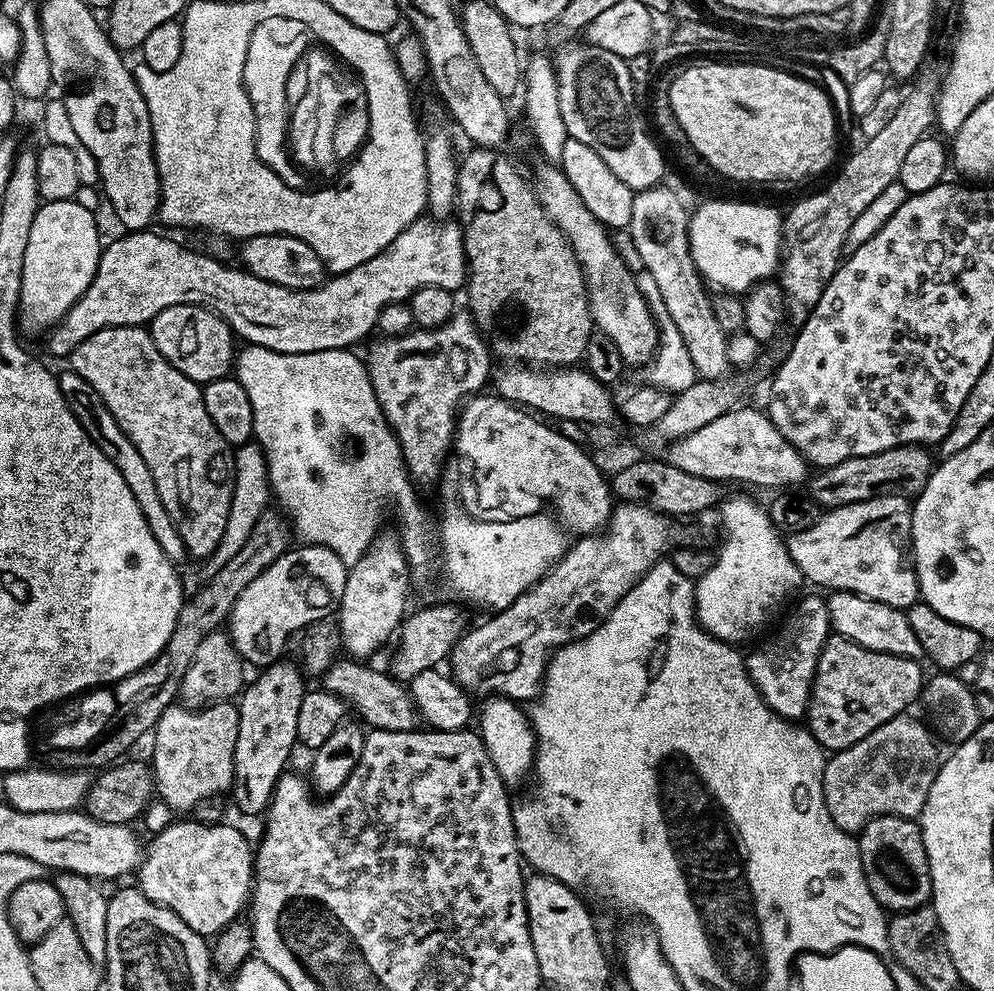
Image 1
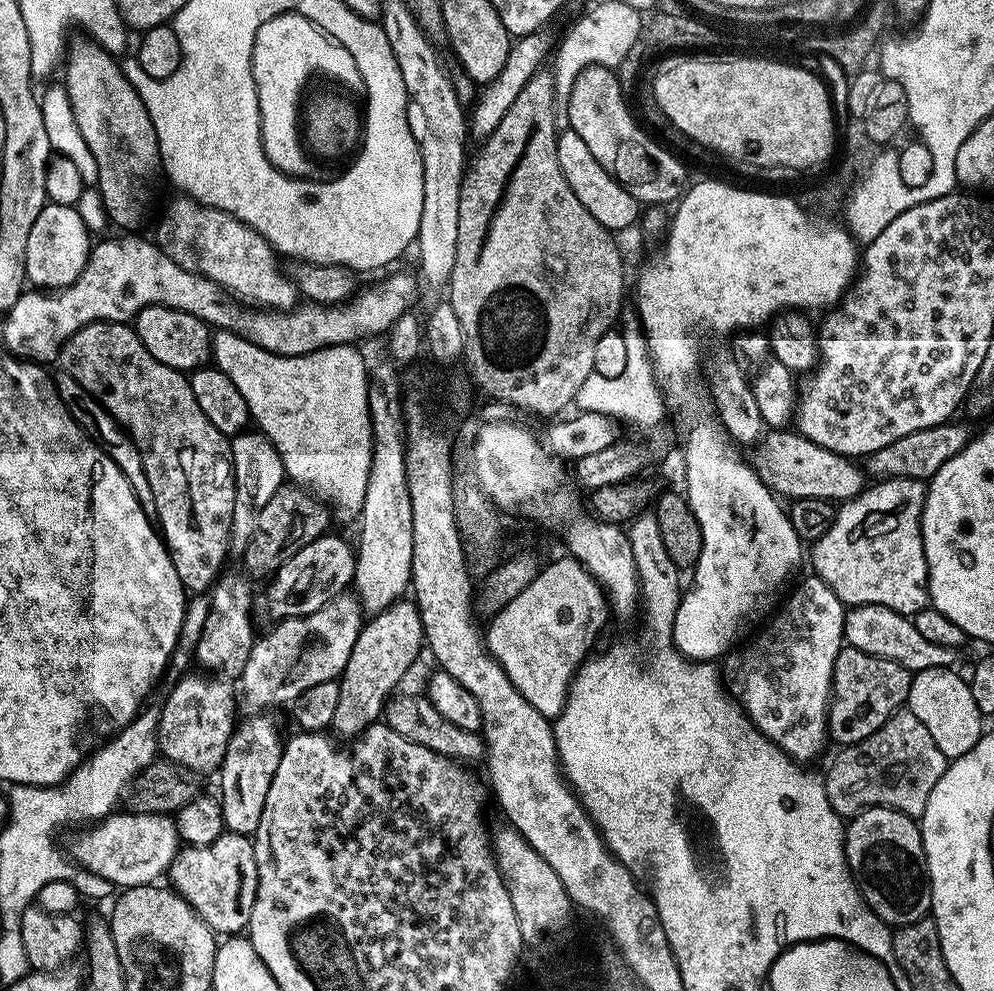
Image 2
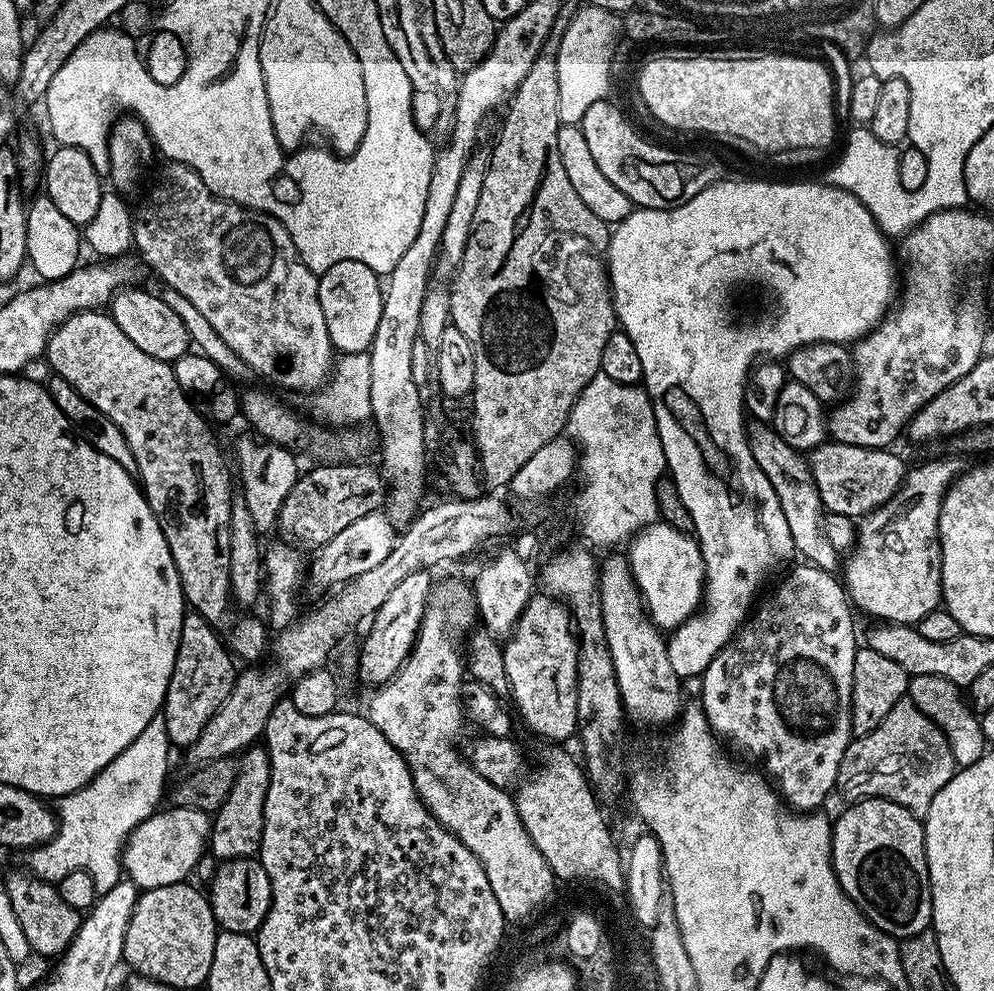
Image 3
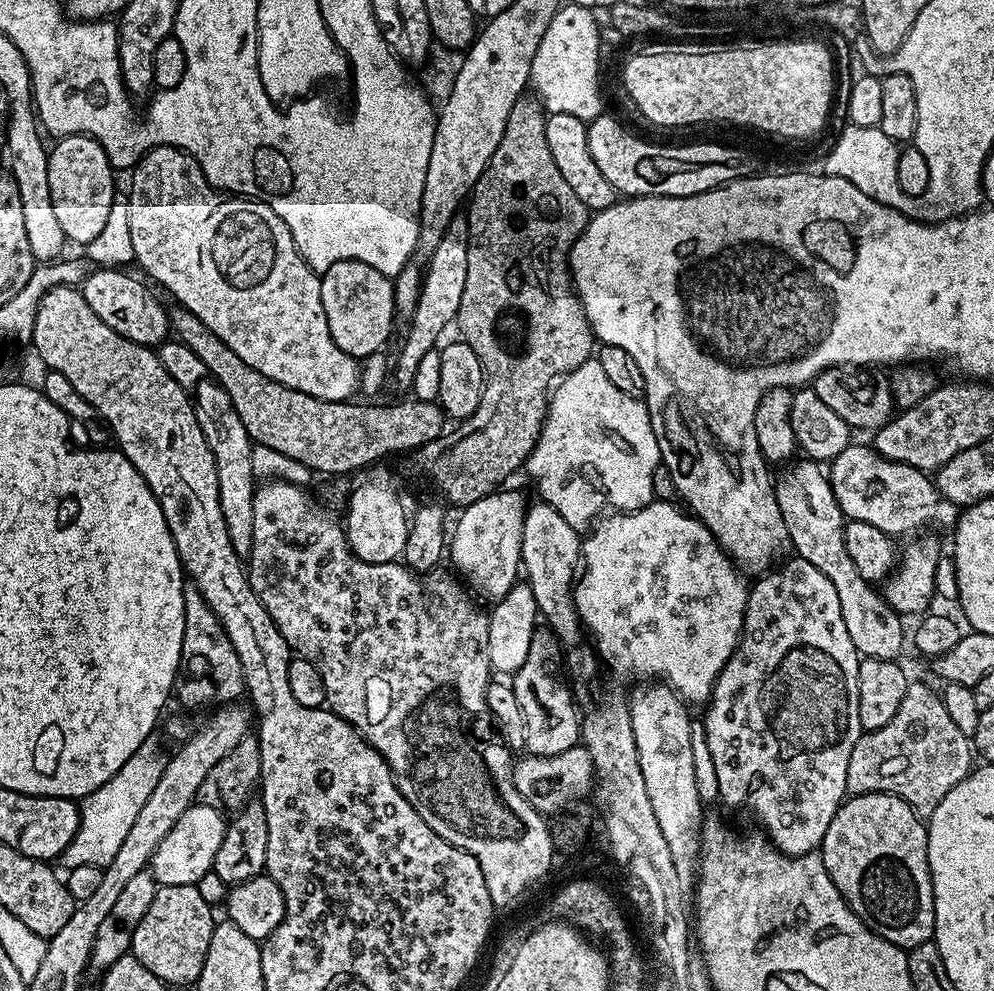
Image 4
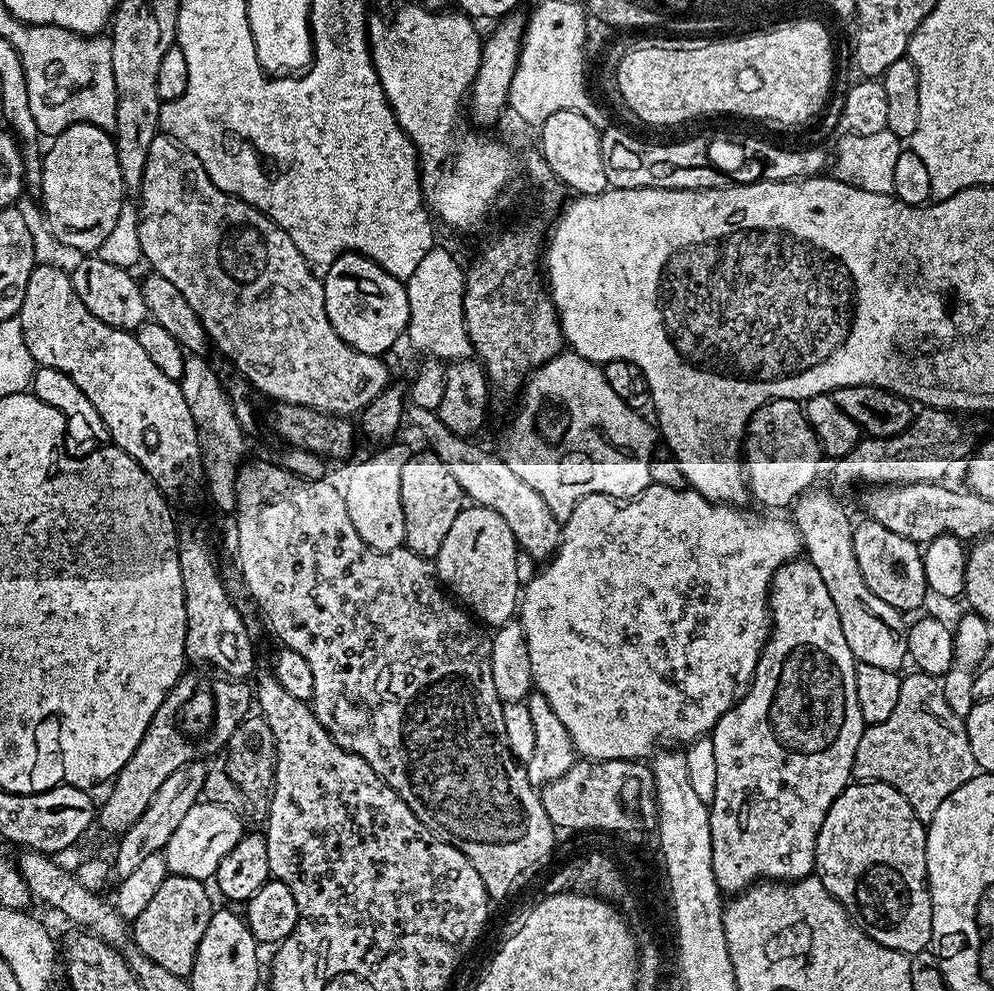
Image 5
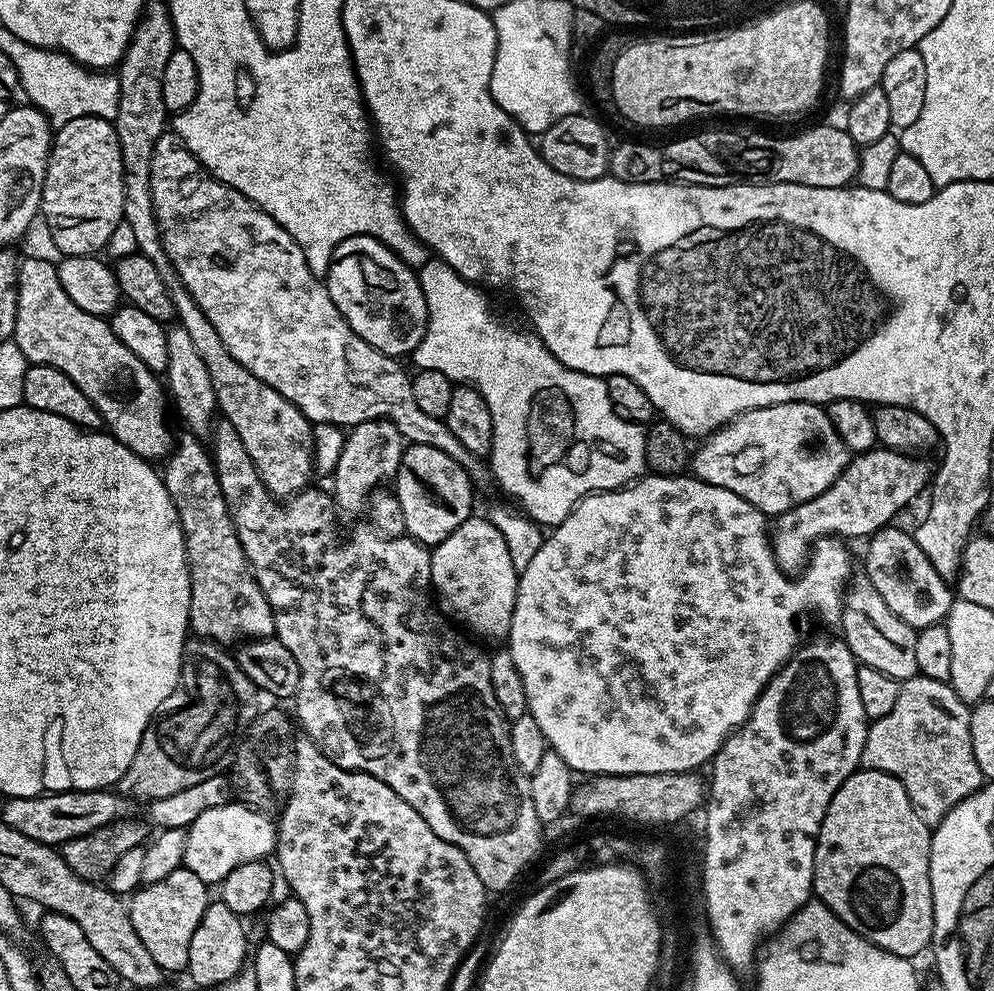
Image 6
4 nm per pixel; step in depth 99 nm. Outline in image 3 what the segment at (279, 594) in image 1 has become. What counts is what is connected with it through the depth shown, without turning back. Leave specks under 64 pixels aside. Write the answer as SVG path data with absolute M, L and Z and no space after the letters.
M377 510L365 516L358 516L354 522L350 522L350 526L346 526L346 530L341 530L335 538L330 538L330 542L319 545L314 552L316 557L310 560L310 567L306 572L307 579L312 579L313 590L324 592L327 588L343 586L358 578L358 574L366 574L366 570L374 570L374 566L386 562L397 541L391 531L393 532L393 529L385 513Z

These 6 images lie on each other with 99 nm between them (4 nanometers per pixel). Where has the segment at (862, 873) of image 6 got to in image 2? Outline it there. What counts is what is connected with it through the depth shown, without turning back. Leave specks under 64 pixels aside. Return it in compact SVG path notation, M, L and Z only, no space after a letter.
M867 808L847 821L844 853L852 879L860 887L864 901L885 924L898 929L910 922L925 919L931 913L932 887L928 881L928 859L924 853L920 825L913 817L902 814L896 808Z

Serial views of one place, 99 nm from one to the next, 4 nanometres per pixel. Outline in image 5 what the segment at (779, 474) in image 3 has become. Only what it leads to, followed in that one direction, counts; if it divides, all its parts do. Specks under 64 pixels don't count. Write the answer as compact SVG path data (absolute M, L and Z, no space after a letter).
M809 490L796 499L790 508L790 519L800 531L806 559L822 574L822 582L826 582L826 590L830 590L846 646L850 646L853 658L861 664L882 666L882 670L891 672L903 669L908 660L905 617L866 586L866 578L862 578L862 570L858 570L858 558L854 558L854 520L848 517L847 510L830 493L816 491Z

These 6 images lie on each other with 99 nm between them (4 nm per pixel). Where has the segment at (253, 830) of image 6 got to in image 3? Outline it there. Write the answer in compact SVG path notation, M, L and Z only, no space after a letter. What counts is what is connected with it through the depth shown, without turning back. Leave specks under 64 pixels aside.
M196 808L157 810L128 835L123 844L122 868L137 889L170 886L187 881L210 840L210 816Z

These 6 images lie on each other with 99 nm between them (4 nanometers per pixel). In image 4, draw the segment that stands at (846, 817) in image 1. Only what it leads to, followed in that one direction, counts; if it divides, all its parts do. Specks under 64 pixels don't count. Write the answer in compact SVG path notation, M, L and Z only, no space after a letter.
M909 683L906 694L902 694L902 706L882 726L873 732L864 732L858 738L854 750L850 750L850 766L846 766L846 786L848 792L854 796L861 796L867 792L890 792L893 796L900 796L917 816L927 818L933 810L962 782L967 778L974 767L974 744L966 734L958 730L957 724L950 718L949 711L943 704L943 698L939 691L932 689L928 684Z

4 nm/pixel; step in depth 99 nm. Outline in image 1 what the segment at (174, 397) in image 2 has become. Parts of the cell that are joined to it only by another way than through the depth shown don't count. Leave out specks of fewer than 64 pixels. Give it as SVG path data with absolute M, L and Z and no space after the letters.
M144 326L98 330L98 334L90 334L90 338L86 338L86 342L82 342L82 346L74 349L70 357L70 363L72 363L70 364L71 371L77 372L82 378L86 378L86 382L90 382L90 386L94 386L94 390L98 390L102 402L106 402L110 414L114 414L118 426L122 426L122 430L128 435L130 442L134 442L138 454L142 454L146 466L150 466L150 474L154 474L154 486L158 486L158 498L162 498L162 506L166 506L166 514L170 514L170 518L182 538L187 555L189 557L199 556L199 558L205 558L214 554L215 547L222 542L222 532L226 527L226 520L230 513L233 484L233 449L222 438L222 434L218 434L218 426L214 426L214 422L210 422L210 414L206 414L206 402L204 401L201 385L195 384L190 378L186 378L186 374L182 374L182 370L170 366L170 362L166 362L166 358L162 358L158 346L154 346L151 331Z

